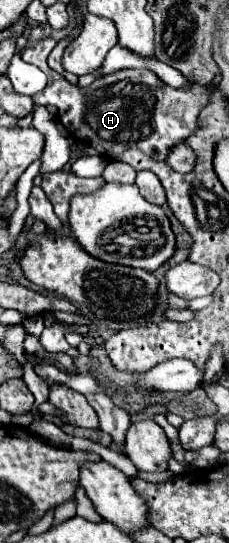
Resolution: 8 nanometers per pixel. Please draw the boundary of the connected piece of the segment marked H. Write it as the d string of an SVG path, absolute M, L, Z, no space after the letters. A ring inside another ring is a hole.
M44 38L28 46L22 54L24 62L38 66L48 76L48 86L34 96L34 102L40 106L56 106L62 126L74 140L92 146L98 154L122 154L128 148L138 148L152 154L154 160L164 160L174 144L184 142L188 134L192 134L198 114L210 102L210 86L190 84L188 88L172 88L154 72L134 68L106 74L86 88L74 86L46 64L50 48L54 46L54 38Z

